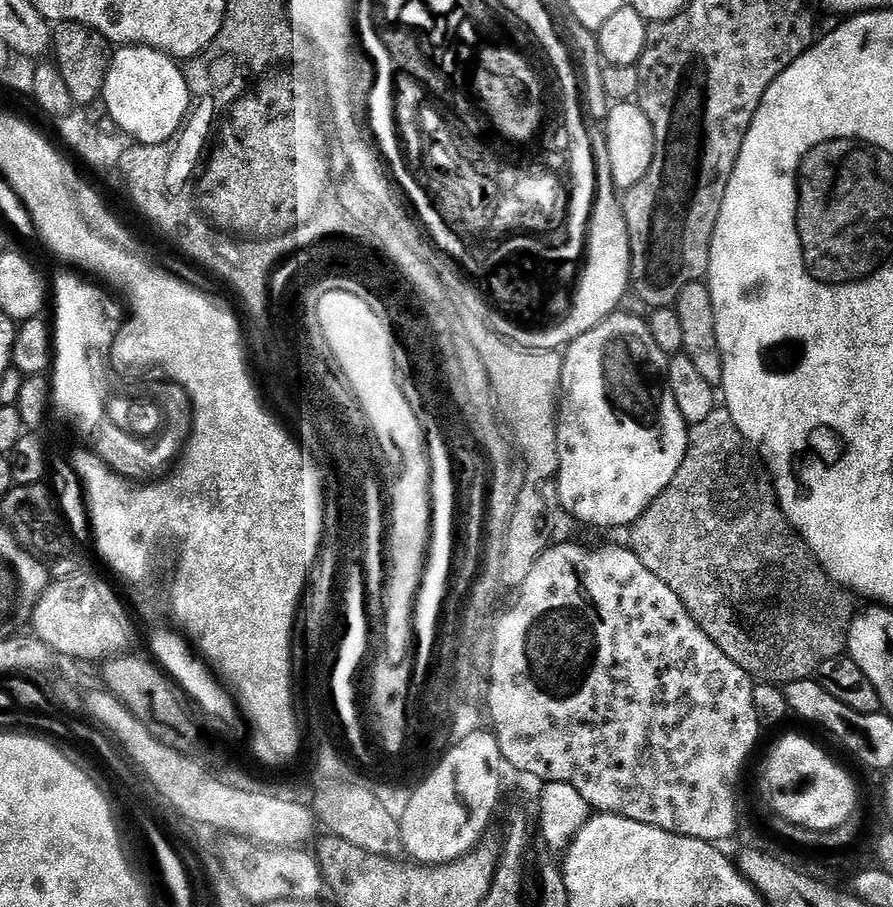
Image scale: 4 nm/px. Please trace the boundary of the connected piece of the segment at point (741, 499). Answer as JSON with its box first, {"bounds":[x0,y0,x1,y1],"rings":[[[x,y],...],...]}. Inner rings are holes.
{"bounds":[632,410,858,686],"rings":[[[726,410],[712,412],[710,418],[706,418],[706,422],[691,425],[684,465],[678,470],[674,482],[670,482],[667,490],[644,511],[642,518],[636,520],[635,528],[639,531],[636,536],[637,546],[632,552],[640,559],[642,566],[646,566],[650,574],[662,578],[662,582],[666,582],[666,586],[670,586],[670,590],[678,594],[686,610],[696,619],[699,628],[723,650],[726,658],[742,666],[742,670],[746,670],[749,676],[757,681],[767,682],[769,685],[787,686],[799,680],[811,680],[827,660],[845,655],[848,647],[848,631],[852,625],[852,618],[858,611],[857,605],[852,605],[853,597],[824,573],[824,567],[819,564],[806,546],[806,542],[792,527],[782,510],[780,499],[776,497],[776,482],[772,479],[772,473],[768,471],[763,459],[757,455],[752,445],[745,440],[738,426],[734,426],[734,418],[730,418]]]}

